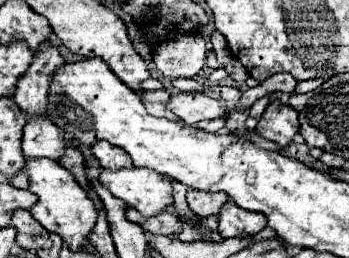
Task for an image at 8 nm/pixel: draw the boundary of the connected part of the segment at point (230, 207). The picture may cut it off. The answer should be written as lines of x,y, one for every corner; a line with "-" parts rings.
231,200
225,202
219,212
219,234
223,238
255,236
265,224
267,224
267,218
263,214
243,210

